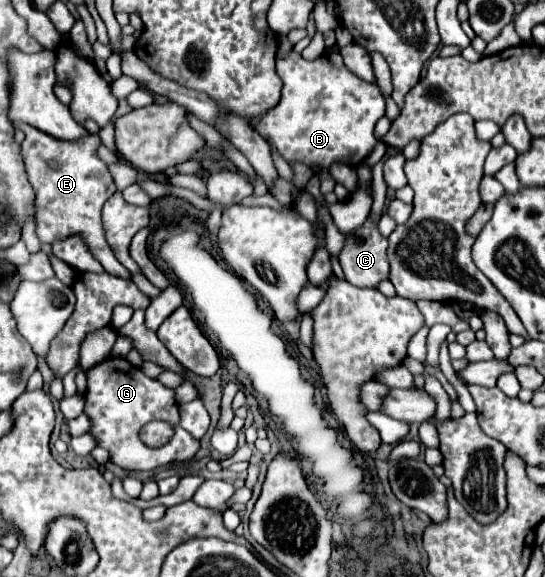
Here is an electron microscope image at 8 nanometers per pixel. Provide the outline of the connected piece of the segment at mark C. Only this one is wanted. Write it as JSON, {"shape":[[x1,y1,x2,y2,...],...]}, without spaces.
{"shape":[[372,216,366,218,366,222,352,234,344,234,346,242,344,248,338,256,340,266,344,270,344,276,348,282,352,282,354,286,360,288,376,288,378,282,388,278,388,260,386,260,386,248,388,248,388,240,380,234,378,230,378,220,374,220]]}

